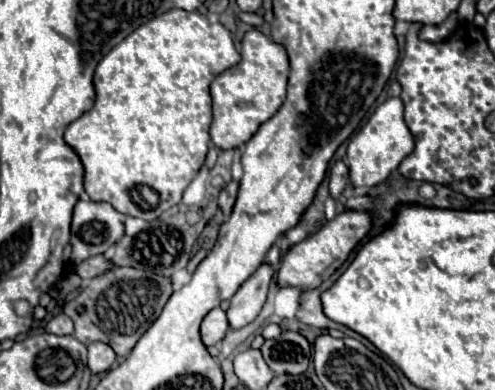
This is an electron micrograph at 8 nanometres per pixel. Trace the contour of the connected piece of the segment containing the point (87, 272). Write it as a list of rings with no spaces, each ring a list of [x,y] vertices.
[[[91,256],[79,264],[79,276],[87,282],[87,280],[103,274],[107,268],[113,268],[113,264],[109,260],[105,260],[103,256]]]

